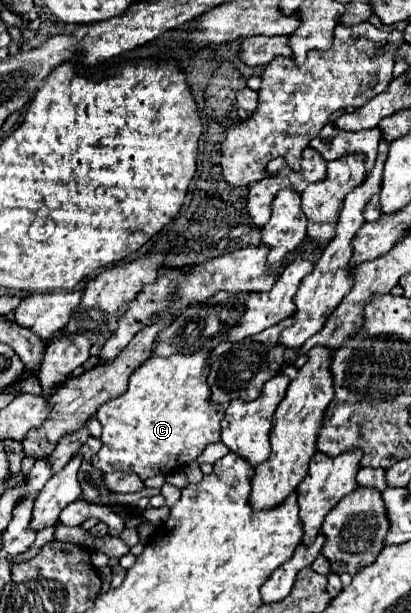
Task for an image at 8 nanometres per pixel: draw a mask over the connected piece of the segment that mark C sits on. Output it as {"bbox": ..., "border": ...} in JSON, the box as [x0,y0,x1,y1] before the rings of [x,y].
{"bbox":[92,353,224,479],"border":[[[194,353],[194,355],[172,355],[172,357],[150,357],[144,365],[140,365],[130,375],[130,385],[124,395],[110,399],[104,403],[96,417],[102,423],[102,447],[92,457],[92,465],[110,471],[126,471],[136,473],[140,479],[148,479],[154,475],[168,475],[170,471],[184,467],[204,451],[206,445],[218,443],[220,437],[220,421],[224,419],[224,405],[210,403],[210,385],[206,383],[206,375],[210,371],[208,363],[210,353]]]}

